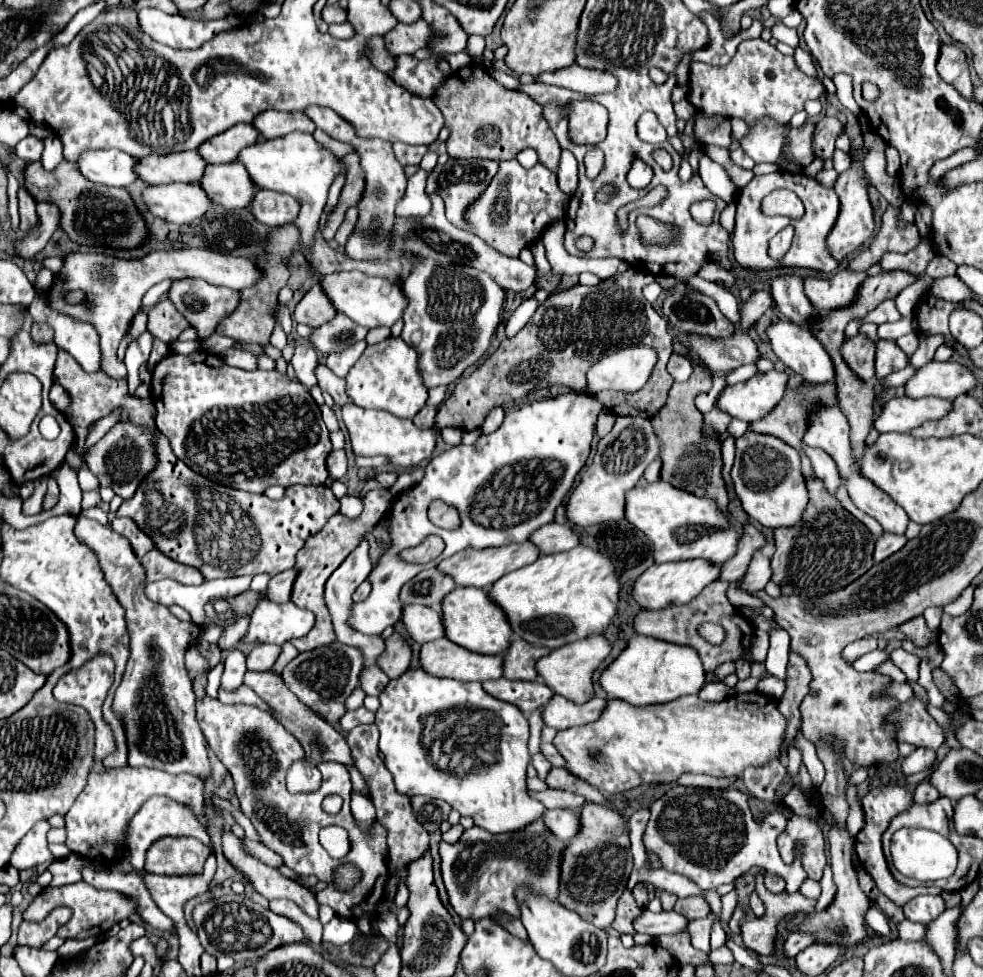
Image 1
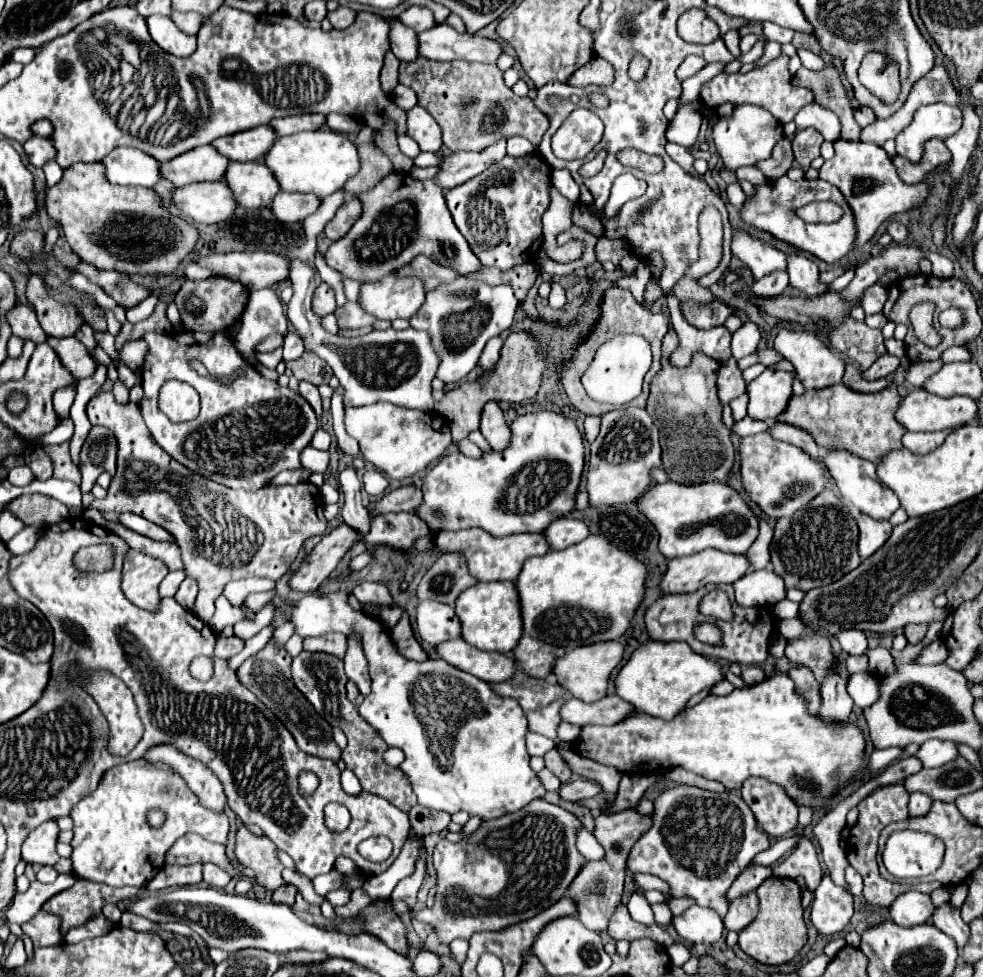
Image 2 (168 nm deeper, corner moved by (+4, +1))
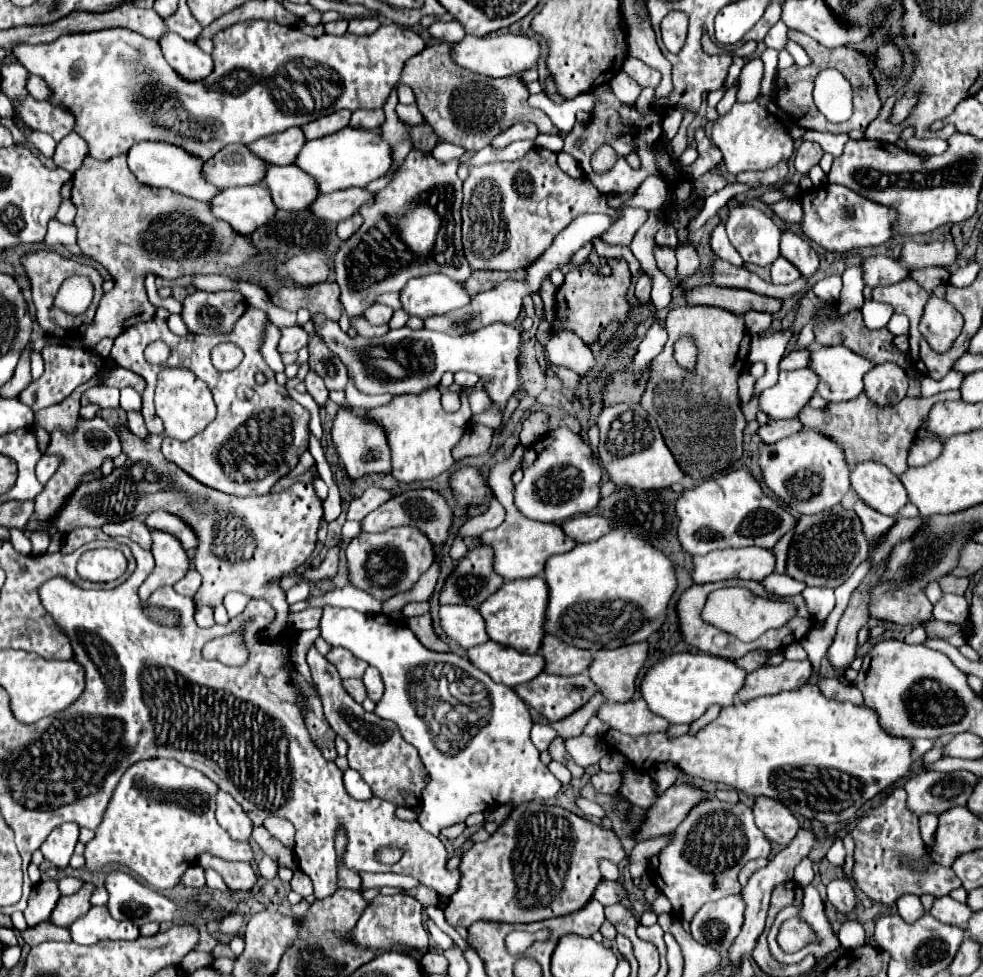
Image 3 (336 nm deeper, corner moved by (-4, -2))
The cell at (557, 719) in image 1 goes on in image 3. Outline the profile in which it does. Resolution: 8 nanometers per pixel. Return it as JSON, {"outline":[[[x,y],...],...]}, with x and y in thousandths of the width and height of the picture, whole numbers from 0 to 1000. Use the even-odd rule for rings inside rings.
{"outline":[[[655,715],[637,718],[637,720],[614,720],[608,726],[606,734],[610,738],[614,738],[621,746],[627,746],[631,750],[639,750],[643,754],[680,746],[680,738],[665,732],[659,726]]]}

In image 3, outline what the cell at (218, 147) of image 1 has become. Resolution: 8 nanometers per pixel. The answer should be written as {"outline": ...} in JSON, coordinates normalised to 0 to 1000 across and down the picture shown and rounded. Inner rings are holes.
{"outline":[[[301,130],[301,132],[287,134],[285,138],[260,142],[260,146],[254,146],[252,153],[262,163],[269,163],[269,167],[273,169],[297,169],[309,146],[311,142],[307,134]]]}

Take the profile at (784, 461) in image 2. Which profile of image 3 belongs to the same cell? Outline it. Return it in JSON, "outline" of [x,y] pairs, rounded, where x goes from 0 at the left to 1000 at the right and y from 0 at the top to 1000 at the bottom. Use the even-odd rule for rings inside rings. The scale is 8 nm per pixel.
{"outline":[[[816,439],[814,443],[800,447],[787,455],[775,453],[771,478],[775,482],[775,492],[779,494],[779,498],[814,527],[826,527],[848,519],[865,501],[865,480],[859,474],[855,455],[822,439]]]}

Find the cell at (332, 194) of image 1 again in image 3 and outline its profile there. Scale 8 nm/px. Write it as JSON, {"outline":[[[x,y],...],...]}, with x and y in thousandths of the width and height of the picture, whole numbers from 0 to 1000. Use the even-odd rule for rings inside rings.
{"outline":[[[362,323],[356,325],[356,333],[363,339],[364,343],[372,345],[373,347],[388,345],[393,339],[397,338],[394,332],[379,334],[371,325]]]}

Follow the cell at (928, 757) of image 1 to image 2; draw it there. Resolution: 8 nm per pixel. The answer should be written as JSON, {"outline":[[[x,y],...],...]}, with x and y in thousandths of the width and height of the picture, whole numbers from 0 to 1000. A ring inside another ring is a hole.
{"outline":[[[944,757],[936,764],[932,776],[938,778],[940,786],[954,786],[960,784],[966,778],[973,778],[975,772],[975,762],[966,757]]]}

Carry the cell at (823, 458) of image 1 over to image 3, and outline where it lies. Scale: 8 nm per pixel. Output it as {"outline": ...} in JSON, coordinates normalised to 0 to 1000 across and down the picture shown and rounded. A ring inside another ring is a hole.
{"outline":[[[800,429],[800,431],[781,431],[777,437],[771,439],[771,445],[777,453],[789,453],[802,445],[808,445],[810,441],[818,439],[818,435],[812,429]]]}

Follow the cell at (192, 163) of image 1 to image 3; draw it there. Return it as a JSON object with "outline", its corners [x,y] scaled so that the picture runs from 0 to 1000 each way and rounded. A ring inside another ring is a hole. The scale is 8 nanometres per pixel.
{"outline":[[[232,148],[208,167],[208,181],[224,193],[260,189],[269,183],[271,167],[256,159],[250,148]]]}

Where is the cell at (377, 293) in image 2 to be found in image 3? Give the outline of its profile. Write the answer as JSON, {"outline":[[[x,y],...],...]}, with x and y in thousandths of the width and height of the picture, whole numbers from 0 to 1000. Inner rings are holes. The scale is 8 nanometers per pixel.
{"outline":[[[450,279],[417,286],[407,298],[409,318],[427,327],[452,322],[458,316],[472,314],[476,306],[478,302],[468,294],[468,290]]]}

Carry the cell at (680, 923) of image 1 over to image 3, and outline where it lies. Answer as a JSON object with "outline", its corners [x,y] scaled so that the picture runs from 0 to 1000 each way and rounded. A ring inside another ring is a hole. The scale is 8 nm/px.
{"outline":[[[753,916],[737,918],[726,924],[718,924],[704,941],[704,959],[724,971],[741,971],[755,949],[757,922]]]}

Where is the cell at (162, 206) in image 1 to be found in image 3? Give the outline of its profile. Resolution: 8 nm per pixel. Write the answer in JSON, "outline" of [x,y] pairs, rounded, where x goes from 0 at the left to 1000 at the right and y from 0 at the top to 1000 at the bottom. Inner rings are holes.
{"outline":[[[256,189],[224,195],[224,200],[214,206],[214,216],[220,224],[230,226],[240,238],[254,241],[260,232],[279,222],[281,212],[271,191]]]}

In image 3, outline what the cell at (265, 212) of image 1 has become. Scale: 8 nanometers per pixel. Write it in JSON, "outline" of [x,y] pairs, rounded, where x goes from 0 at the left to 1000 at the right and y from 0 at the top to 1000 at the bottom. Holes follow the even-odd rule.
{"outline":[[[358,191],[358,193],[326,200],[321,204],[321,208],[313,210],[313,216],[317,216],[317,220],[321,220],[326,224],[344,228],[344,226],[350,226],[356,220],[360,220],[368,210],[372,210],[376,206],[378,206],[378,200],[374,195],[370,195],[366,191]]]}

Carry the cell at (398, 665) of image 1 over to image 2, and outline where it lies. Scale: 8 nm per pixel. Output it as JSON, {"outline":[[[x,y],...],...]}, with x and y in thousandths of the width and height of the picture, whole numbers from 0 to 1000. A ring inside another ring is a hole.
{"outline":[[[415,626],[409,628],[407,637],[405,637],[397,647],[399,647],[399,653],[401,653],[401,657],[403,657],[403,661],[405,661],[405,667],[407,667],[409,671],[415,671],[415,673],[419,673],[419,676],[433,676],[433,673],[435,673],[435,669],[433,669],[431,663],[425,659],[423,651],[421,651],[421,647],[419,647]]]}

